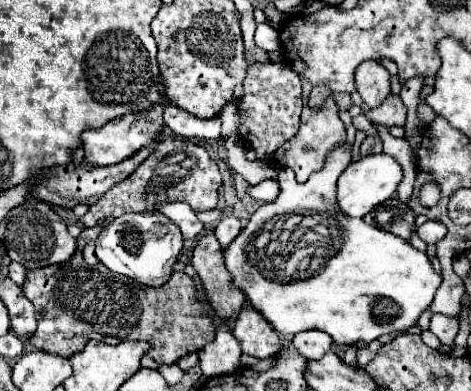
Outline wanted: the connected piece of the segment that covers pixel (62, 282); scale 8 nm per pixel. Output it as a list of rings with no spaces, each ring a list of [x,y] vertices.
[[[100,226],[84,228],[82,234],[76,238],[76,252],[72,254],[70,262],[58,264],[58,266],[46,266],[38,270],[30,270],[26,274],[26,282],[22,286],[26,298],[36,308],[36,320],[38,328],[30,342],[50,354],[58,356],[72,356],[84,348],[88,340],[98,340],[104,344],[120,344],[124,340],[146,340],[150,342],[150,356],[158,364],[174,364],[180,356],[202,350],[210,340],[214,340],[214,326],[212,320],[202,312],[200,304],[196,302],[196,288],[188,274],[184,272],[172,272],[166,286],[160,288],[138,288],[134,282],[128,282],[126,276],[110,272],[106,266],[88,266],[82,258],[82,248],[92,240],[98,238]]]

